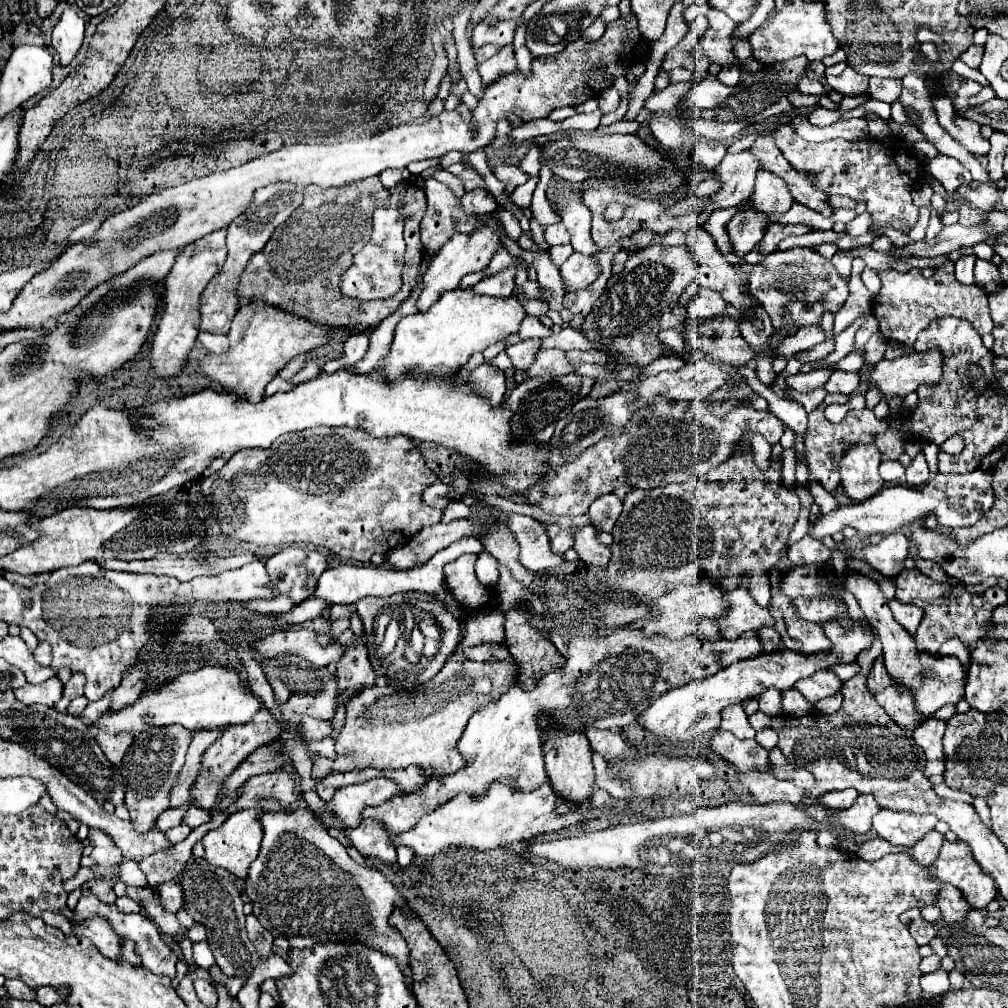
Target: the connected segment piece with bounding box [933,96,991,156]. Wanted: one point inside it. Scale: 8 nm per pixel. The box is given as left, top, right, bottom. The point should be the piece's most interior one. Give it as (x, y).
(965, 131)

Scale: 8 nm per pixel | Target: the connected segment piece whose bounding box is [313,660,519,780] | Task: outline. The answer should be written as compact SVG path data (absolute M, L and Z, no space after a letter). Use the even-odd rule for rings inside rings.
M447 660L445 666L439 670L439 674L429 680L425 686L417 686L409 690L393 690L390 686L373 686L369 690L363 690L353 702L347 706L347 720L345 726L337 738L337 760L329 758L313 758L313 778L321 780L331 772L347 772L347 770L361 770L361 768L391 768L391 770L403 770L407 766L419 766L425 776L443 776L443 774L453 774L459 768L463 768L467 758L463 758L457 750L457 742L469 722L469 718L481 710L485 704L497 700L499 696L507 694L509 688L517 682L519 670L515 660L511 662L455 662Z

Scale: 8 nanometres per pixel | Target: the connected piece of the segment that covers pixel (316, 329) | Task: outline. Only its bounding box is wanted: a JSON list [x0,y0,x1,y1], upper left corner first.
[199,300,331,402]

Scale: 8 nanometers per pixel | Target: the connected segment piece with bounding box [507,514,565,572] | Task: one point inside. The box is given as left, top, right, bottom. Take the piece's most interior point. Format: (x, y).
(536, 554)

